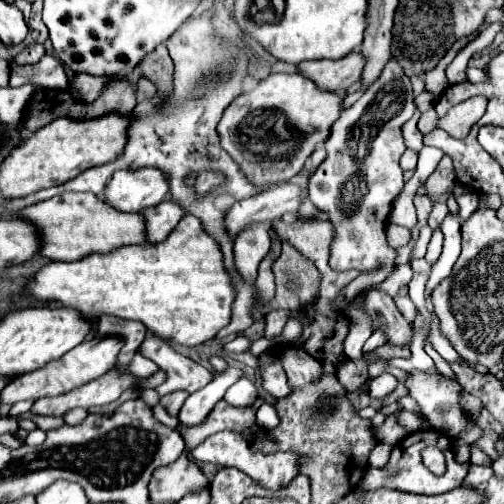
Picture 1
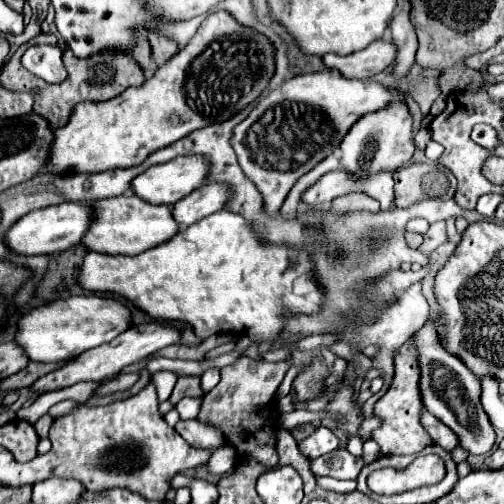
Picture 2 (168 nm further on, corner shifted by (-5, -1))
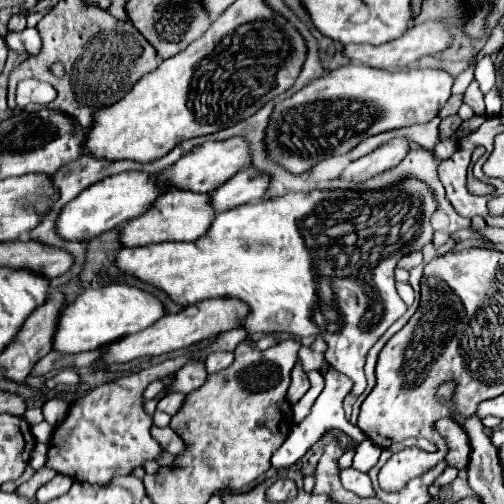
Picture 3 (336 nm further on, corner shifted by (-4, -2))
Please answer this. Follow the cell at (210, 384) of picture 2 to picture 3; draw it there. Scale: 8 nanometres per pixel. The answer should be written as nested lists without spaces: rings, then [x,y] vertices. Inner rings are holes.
[[[215,352],[215,356],[209,356],[205,360],[205,366],[207,366],[207,372],[213,374],[213,372],[219,372],[219,370],[231,366],[231,362],[233,362],[231,352]]]

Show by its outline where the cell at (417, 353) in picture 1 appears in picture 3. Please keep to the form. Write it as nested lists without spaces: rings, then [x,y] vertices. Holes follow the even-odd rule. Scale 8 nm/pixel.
[[[325,366],[325,368],[321,370],[321,376],[323,376],[323,380],[325,380],[323,392],[321,392],[319,398],[315,400],[315,404],[313,404],[309,416],[307,416],[303,422],[299,422],[297,426],[293,426],[293,430],[291,430],[289,438],[285,440],[283,448],[279,448],[279,450],[271,456],[271,464],[273,464],[273,466],[285,466],[285,470],[291,468],[291,466],[295,466],[297,460],[299,460],[299,458],[301,458],[301,456],[303,456],[303,454],[305,454],[305,452],[325,434],[327,426],[333,426],[333,428],[343,430],[345,434],[353,436],[357,442],[367,440],[367,436],[363,436],[363,432],[361,432],[357,426],[349,424],[349,420],[345,418],[345,412],[343,412],[343,398],[349,394],[353,382],[351,382],[347,376],[343,376],[343,374],[339,374],[337,370],[333,370],[331,366]]]

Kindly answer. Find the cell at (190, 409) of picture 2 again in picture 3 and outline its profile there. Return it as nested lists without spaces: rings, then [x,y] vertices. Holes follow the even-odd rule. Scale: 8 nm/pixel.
[[[169,392],[167,396],[163,396],[159,402],[157,402],[157,410],[161,412],[167,412],[167,414],[175,414],[179,408],[181,408],[181,402],[185,400],[185,394],[181,392]]]

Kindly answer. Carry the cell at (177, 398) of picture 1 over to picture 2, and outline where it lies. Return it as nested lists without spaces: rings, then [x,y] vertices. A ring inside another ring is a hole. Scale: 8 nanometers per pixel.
[[[178,377],[178,383],[170,395],[170,403],[176,407],[176,403],[184,397],[200,397],[200,379],[198,377]]]

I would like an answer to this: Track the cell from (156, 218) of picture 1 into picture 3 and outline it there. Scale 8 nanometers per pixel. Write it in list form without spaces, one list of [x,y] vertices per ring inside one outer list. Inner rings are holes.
[[[243,168],[237,172],[231,180],[227,180],[223,186],[219,186],[211,194],[211,204],[217,212],[225,212],[231,208],[237,208],[241,204],[257,202],[265,196],[269,188],[269,176],[255,170],[255,168]]]

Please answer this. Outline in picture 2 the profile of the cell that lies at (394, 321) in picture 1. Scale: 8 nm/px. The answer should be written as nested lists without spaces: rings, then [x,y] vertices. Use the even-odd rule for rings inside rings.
[[[430,319],[420,329],[416,329],[408,341],[416,351],[416,361],[420,367],[420,395],[426,411],[450,427],[458,435],[464,449],[474,455],[488,453],[496,441],[496,433],[480,403],[480,379],[476,379],[476,375],[472,375],[472,371],[468,371],[460,359],[446,353],[444,347],[438,345],[438,335]]]

